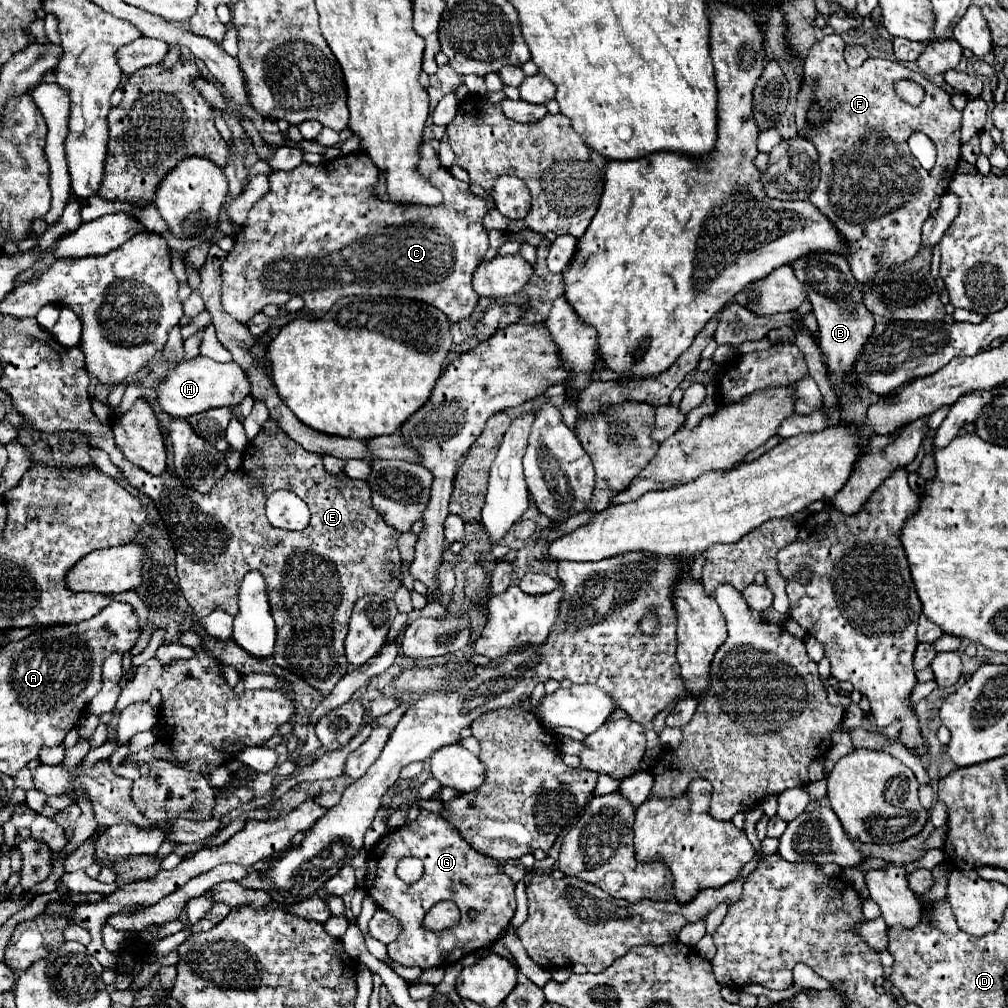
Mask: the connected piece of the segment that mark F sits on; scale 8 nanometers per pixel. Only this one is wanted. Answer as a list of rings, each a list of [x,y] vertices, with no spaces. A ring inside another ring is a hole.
[[[837,33],[825,35],[821,41],[815,41],[807,59],[805,59],[805,73],[803,83],[799,89],[799,101],[795,107],[795,121],[801,135],[805,135],[819,151],[819,167],[821,179],[817,189],[811,193],[809,201],[825,213],[831,223],[839,229],[849,245],[849,265],[855,279],[861,285],[867,285],[875,275],[877,269],[893,269],[895,265],[903,265],[909,261],[921,247],[921,225],[929,217],[929,205],[933,199],[947,193],[951,177],[957,173],[957,165],[961,159],[961,113],[951,105],[951,97],[945,89],[927,81],[921,73],[905,67],[901,61],[889,59],[867,59],[861,67],[853,69],[845,65],[843,59],[845,39]],[[897,79],[917,79],[917,83],[925,89],[925,99],[921,105],[911,107],[901,101],[893,93],[893,83]],[[815,99],[821,107],[831,111],[831,119],[821,125],[821,129],[811,129],[805,125],[805,109],[809,101]],[[921,131],[933,139],[937,147],[937,165],[931,171],[925,171],[917,159],[911,155],[907,147],[907,139],[911,133]]]

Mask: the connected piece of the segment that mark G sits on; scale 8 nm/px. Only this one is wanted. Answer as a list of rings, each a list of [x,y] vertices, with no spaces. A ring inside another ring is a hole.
[[[421,809],[415,821],[405,823],[395,831],[389,831],[375,845],[375,849],[369,851],[365,887],[367,895],[381,909],[393,915],[401,925],[401,933],[395,941],[387,945],[387,951],[391,959],[399,961],[405,967],[429,969],[439,965],[455,965],[465,955],[493,945],[499,939],[501,929],[509,925],[515,913],[515,883],[503,873],[497,863],[493,863],[491,857],[475,851],[449,821],[427,809]],[[407,855],[419,857],[425,865],[421,879],[411,885],[401,881],[395,873],[397,863]],[[443,899],[451,899],[457,903],[461,911],[461,921],[455,927],[443,929],[439,933],[425,929],[425,915],[435,903]],[[469,909],[479,911],[477,919],[469,917]]]

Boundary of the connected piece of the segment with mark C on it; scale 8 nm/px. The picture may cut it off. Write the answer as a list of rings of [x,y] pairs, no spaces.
[[[423,143],[419,149],[419,163],[417,163],[417,171],[421,173],[421,177],[425,177],[431,185],[435,185],[441,193],[443,193],[443,203],[441,205],[405,205],[405,203],[391,203],[391,201],[381,201],[379,197],[375,197],[375,185],[377,185],[377,177],[379,177],[379,169],[373,165],[373,161],[369,159],[367,153],[359,151],[359,153],[351,153],[351,155],[343,155],[339,159],[333,161],[323,161],[319,165],[309,165],[309,163],[301,163],[299,167],[291,169],[291,171],[271,171],[269,173],[269,191],[267,195],[263,195],[249,211],[249,217],[245,221],[243,227],[237,227],[235,231],[235,245],[229,251],[225,263],[221,265],[221,277],[223,277],[223,309],[235,317],[239,323],[247,323],[255,313],[259,313],[265,305],[273,303],[283,307],[293,295],[303,297],[305,307],[303,307],[303,317],[323,317],[341,297],[349,297],[349,295],[393,295],[393,297],[409,297],[409,299],[419,299],[423,303],[429,303],[437,309],[441,309],[449,321],[455,325],[461,319],[469,317],[477,303],[479,303],[479,295],[473,291],[471,287],[471,277],[475,267],[479,265],[479,261],[485,257],[487,249],[489,249],[489,239],[487,239],[487,229],[483,227],[483,217],[485,217],[485,201],[473,193],[469,193],[469,183],[463,183],[459,179],[455,179],[449,169],[445,169],[439,159],[435,149],[429,143]]]

